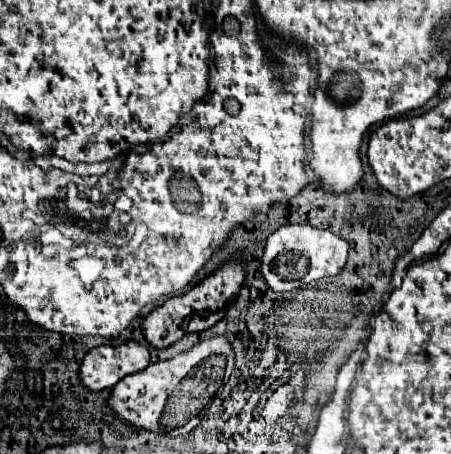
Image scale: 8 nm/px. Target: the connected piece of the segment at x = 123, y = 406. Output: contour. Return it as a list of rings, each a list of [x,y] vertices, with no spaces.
[[[212,336],[212,338],[206,338],[206,340],[200,340],[198,344],[194,344],[194,348],[170,358],[170,360],[160,360],[160,362],[154,362],[150,364],[148,368],[144,368],[142,372],[136,372],[136,374],[130,374],[126,378],[122,378],[114,390],[112,390],[112,396],[110,396],[110,406],[112,410],[126,422],[130,422],[132,426],[136,428],[146,428],[146,430],[152,430],[152,432],[166,432],[166,428],[162,426],[162,414],[164,414],[164,406],[172,394],[172,390],[180,384],[180,380],[198,364],[202,362],[206,356],[210,354],[224,354],[228,364],[226,364],[226,378],[232,374],[234,370],[234,362],[236,362],[236,356],[234,356],[234,348],[230,344],[230,340],[226,336]]]

